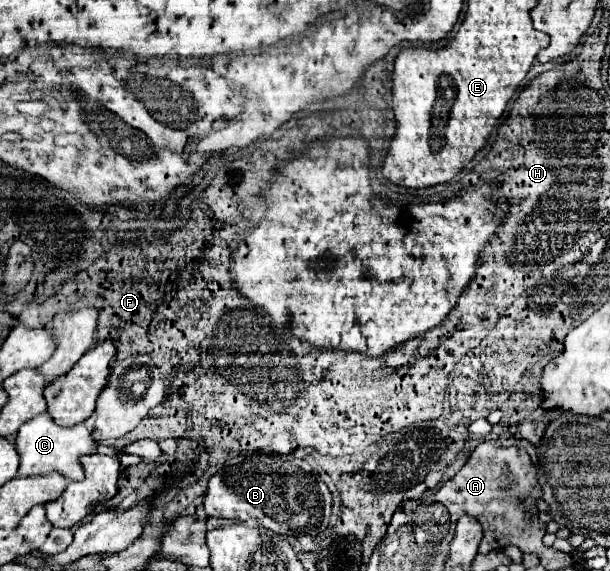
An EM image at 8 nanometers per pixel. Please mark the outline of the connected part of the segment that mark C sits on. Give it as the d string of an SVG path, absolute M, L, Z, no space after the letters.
M48 411L40 413L40 417L34 417L32 421L26 421L16 437L16 449L20 455L20 473L18 475L36 475L36 473L48 473L48 471L58 471L68 479L80 481L84 479L84 469L80 465L80 457L88 453L96 453L98 441L94 439L92 431L86 429L84 423L72 425L72 427L62 427L48 417Z

